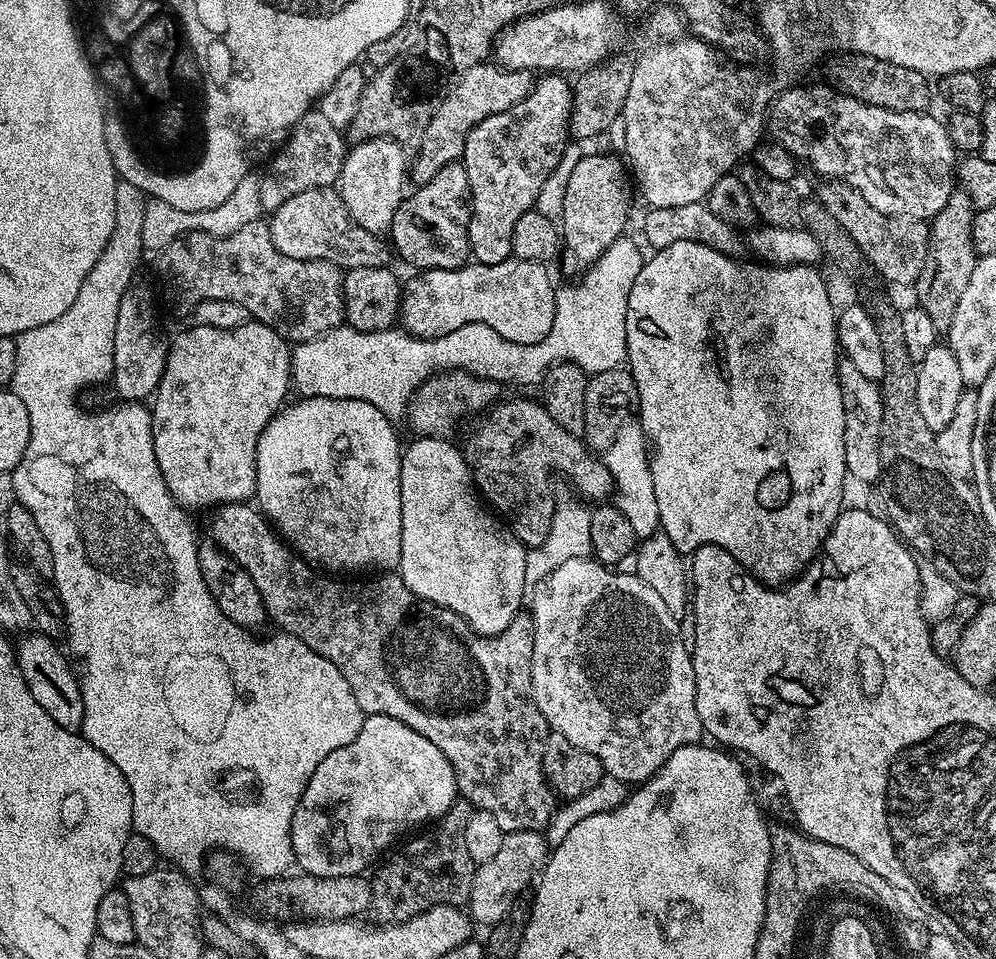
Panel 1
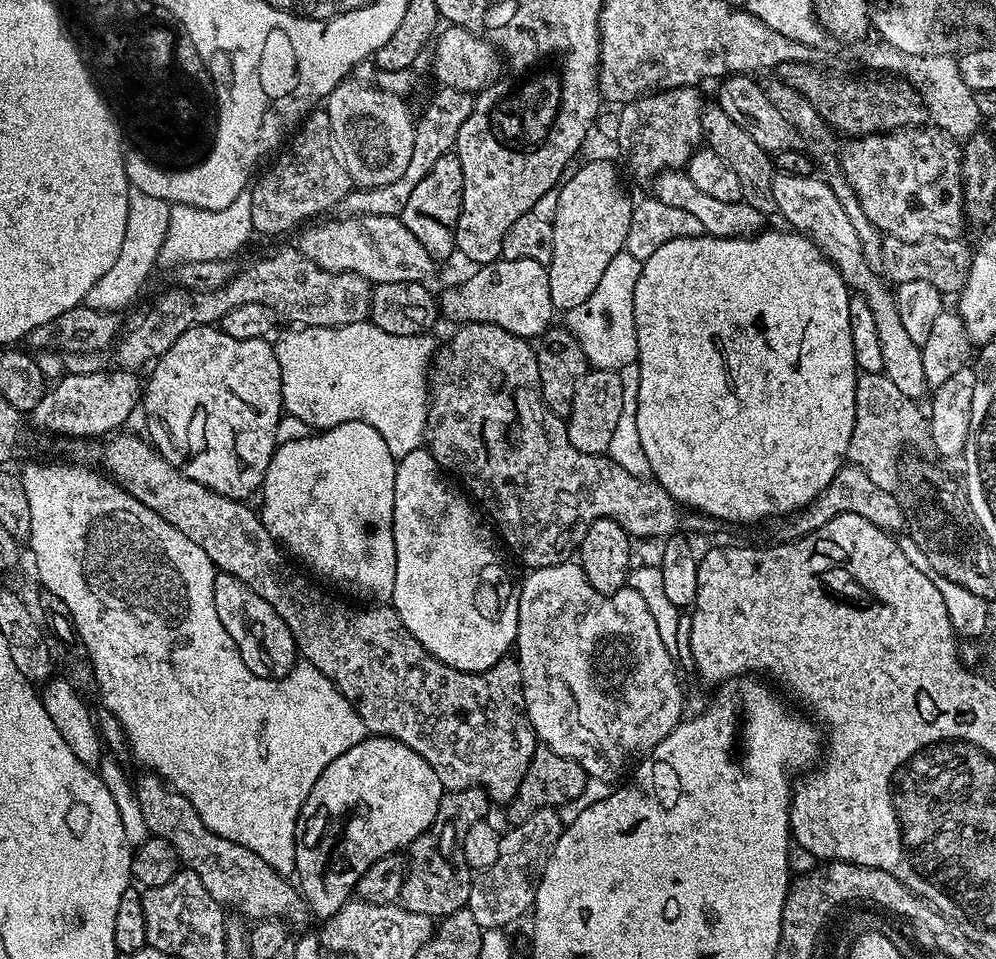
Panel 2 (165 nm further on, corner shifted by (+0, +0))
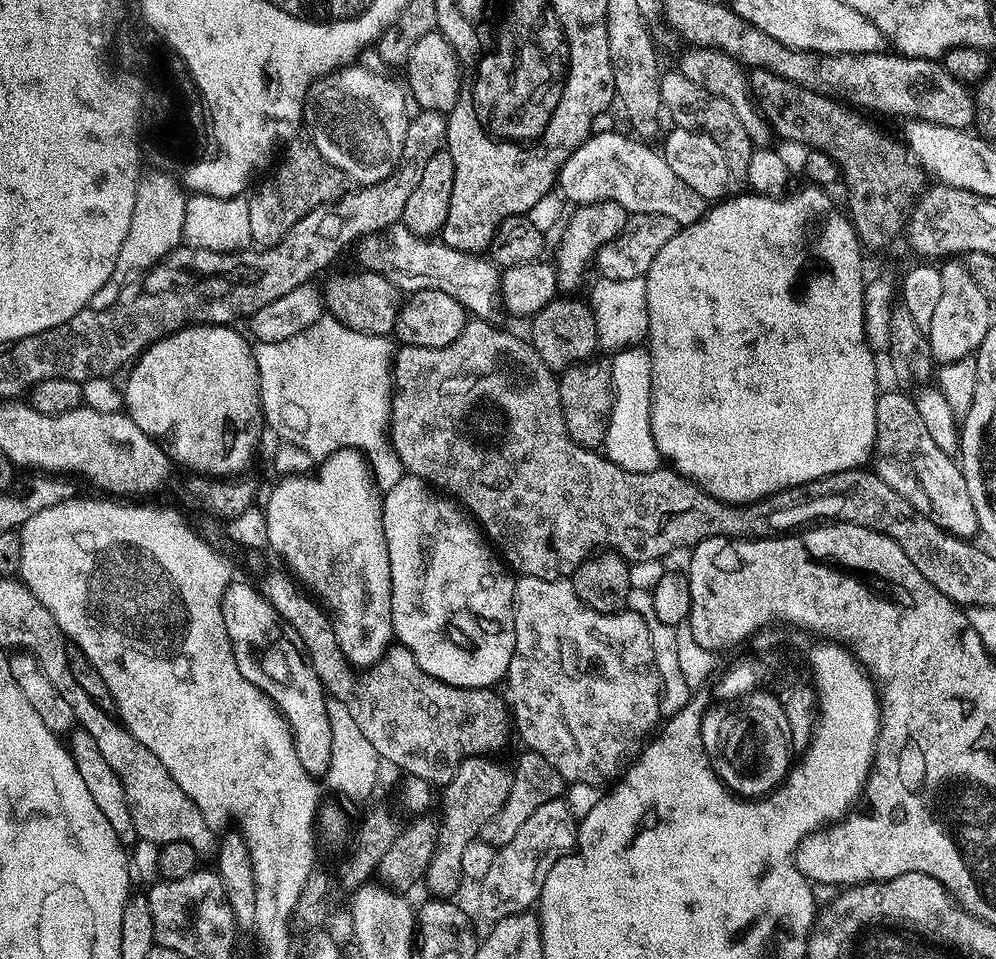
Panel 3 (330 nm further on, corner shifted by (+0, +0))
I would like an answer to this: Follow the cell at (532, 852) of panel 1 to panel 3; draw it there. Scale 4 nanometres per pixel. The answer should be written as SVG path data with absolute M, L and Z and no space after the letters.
M561 798L538 806L526 823L514 834L506 846L496 849L496 857L486 878L478 882L480 888L480 912L495 922L510 914L529 911L539 901L542 886L546 886L546 874L554 870L554 862L569 855L576 847L578 818L570 814L567 799Z

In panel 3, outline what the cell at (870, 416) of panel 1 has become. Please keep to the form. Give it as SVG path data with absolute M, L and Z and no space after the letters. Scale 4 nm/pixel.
M881 391L876 398L876 475L890 486L890 490L902 494L914 510L930 518L942 530L952 536L972 538L980 532L980 523L974 502L970 502L970 490L966 490L963 472L953 457L942 454L931 440L916 409L915 399L903 391L893 391Z

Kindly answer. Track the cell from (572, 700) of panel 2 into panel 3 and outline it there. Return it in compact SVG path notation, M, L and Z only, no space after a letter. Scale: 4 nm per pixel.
M520 576L516 580L512 613L514 614L516 641L514 642L514 654L510 658L506 677L506 685L508 684L506 700L510 705L511 719L516 719L516 728L520 731L521 738L528 743L525 745L531 751L542 754L542 758L546 758L546 762L550 762L550 766L554 766L554 770L558 770L558 774L568 784L590 782L604 786L615 781L627 769L628 765L640 755L646 741L653 735L654 729L657 727L656 720L661 719L660 675L654 662L654 646L650 642L650 630L646 630L646 622L642 622L638 613L627 610L622 612L596 612L580 601L571 579L568 578L547 580L533 576Z

